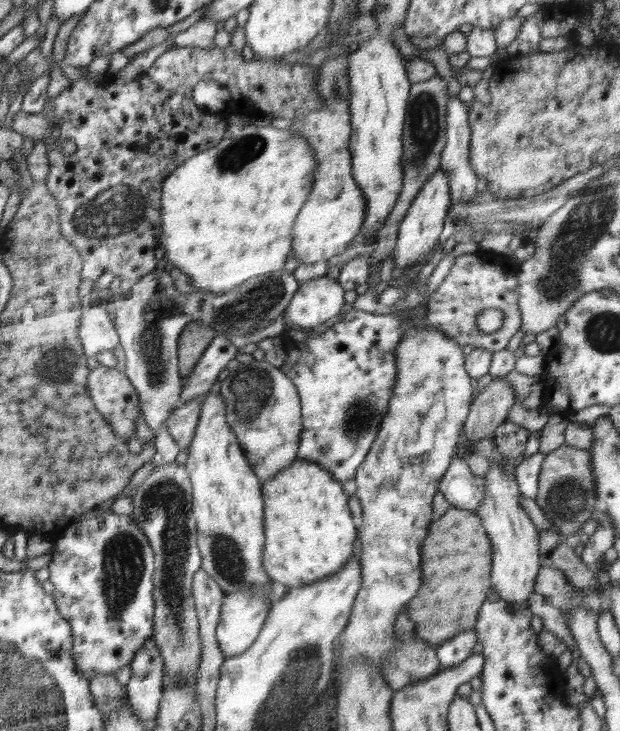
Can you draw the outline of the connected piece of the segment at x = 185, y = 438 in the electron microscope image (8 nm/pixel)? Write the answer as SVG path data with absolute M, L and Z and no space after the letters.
M206 394L196 396L196 398L179 405L172 411L168 422L165 423L166 430L180 450L188 448L194 438L204 399L206 399Z

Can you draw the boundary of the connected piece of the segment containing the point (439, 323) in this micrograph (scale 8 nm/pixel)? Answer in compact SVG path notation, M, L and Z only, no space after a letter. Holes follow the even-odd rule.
M482 250L456 258L444 282L427 300L425 319L427 328L444 332L461 347L470 344L474 348L486 348L493 353L506 349L512 336L522 326L517 284L520 268L521 264L512 257ZM486 308L498 308L504 311L502 326L490 334L482 332L476 322L478 313Z

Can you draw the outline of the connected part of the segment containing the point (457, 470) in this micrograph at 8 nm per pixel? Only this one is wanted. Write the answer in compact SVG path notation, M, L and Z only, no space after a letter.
M454 454L439 482L439 492L452 506L474 511L484 495L484 478L474 476L467 459Z

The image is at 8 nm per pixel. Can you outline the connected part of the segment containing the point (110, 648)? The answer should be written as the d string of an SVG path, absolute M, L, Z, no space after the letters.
M98 505L84 511L78 522L71 522L63 532L59 535L54 535L54 547L52 551L52 561L49 563L49 581L54 586L54 603L56 603L58 612L64 617L64 620L70 623L72 629L72 652L74 663L78 667L78 671L82 672L82 676L90 680L96 675L112 675L116 674L118 668L132 663L134 655L138 654L138 649L146 644L146 640L153 636L153 616L154 616L154 583L152 583L152 576L154 576L154 551L150 541L146 539L142 528L138 527L138 523L134 521L132 515L116 514L111 508L102 510Z

